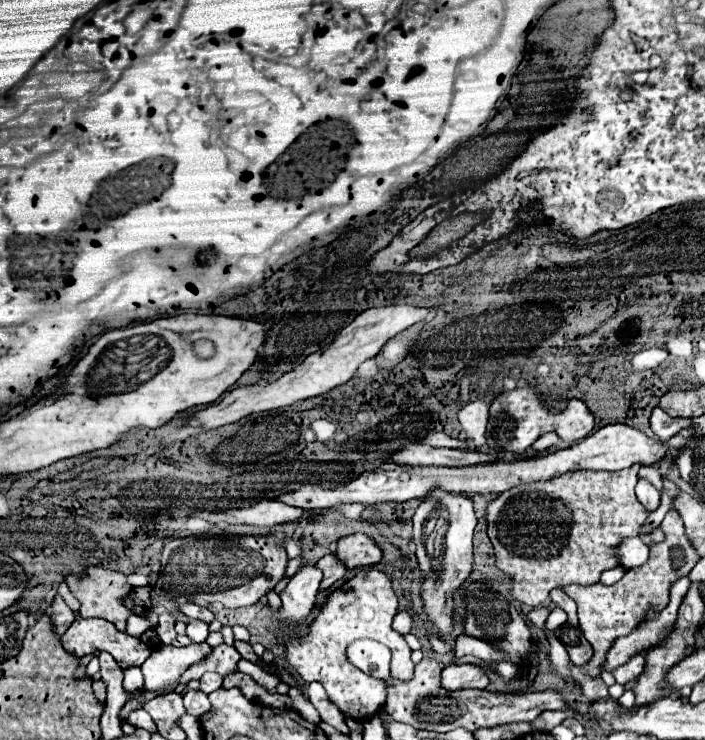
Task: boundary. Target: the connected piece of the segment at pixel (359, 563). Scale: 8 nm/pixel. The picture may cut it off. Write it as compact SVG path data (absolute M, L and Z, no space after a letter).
M353 534L353 536L341 538L337 542L335 554L337 554L337 560L347 570L371 568L381 560L381 548L375 546L375 542L365 534Z

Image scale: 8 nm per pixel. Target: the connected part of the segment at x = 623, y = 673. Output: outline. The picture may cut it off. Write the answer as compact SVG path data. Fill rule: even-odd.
M631 658L629 662L617 666L615 672L613 672L615 680L617 680L619 684L627 684L629 680L637 678L637 676L643 672L643 662L645 662L643 658Z

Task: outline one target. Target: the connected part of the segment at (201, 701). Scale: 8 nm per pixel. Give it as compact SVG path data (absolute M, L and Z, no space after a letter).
M189 690L185 696L183 696L183 702L185 702L185 708L189 714L193 714L195 718L207 714L211 710L209 706L209 698L207 694L203 692L195 692L195 690Z

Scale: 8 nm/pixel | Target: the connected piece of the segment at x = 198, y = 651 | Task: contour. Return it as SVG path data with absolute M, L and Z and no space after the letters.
M191 644L185 648L159 646L141 666L145 688L163 690L169 684L175 684L189 666L205 660L211 651L212 648L207 644Z

